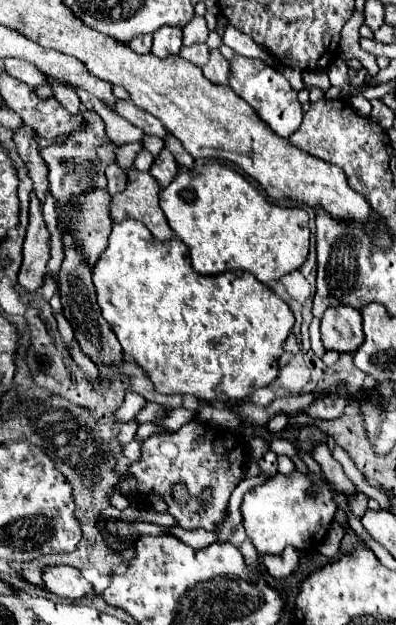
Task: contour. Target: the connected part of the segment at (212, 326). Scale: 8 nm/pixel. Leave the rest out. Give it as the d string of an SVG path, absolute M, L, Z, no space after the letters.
M135 221L113 223L107 249L93 267L93 285L103 317L115 331L123 353L131 355L153 381L159 393L193 395L205 403L241 401L251 391L277 379L277 361L295 317L287 303L247 271L199 275L191 267L189 249L179 239L157 241L151 231Z

